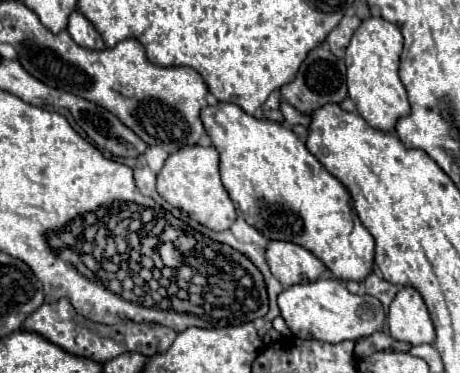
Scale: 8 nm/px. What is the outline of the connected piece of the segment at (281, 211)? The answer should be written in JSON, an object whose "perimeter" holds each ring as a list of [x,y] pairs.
{"perimeter":[[[227,102],[205,108],[201,120],[221,156],[221,180],[231,200],[235,202],[237,216],[255,226],[269,240],[287,240],[307,248],[337,280],[363,282],[371,274],[375,264],[375,242],[355,214],[349,190],[321,166],[321,162],[305,148],[291,128],[269,120],[257,120],[255,116],[239,110],[239,106]]]}

